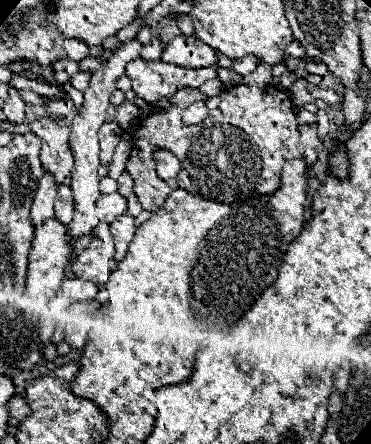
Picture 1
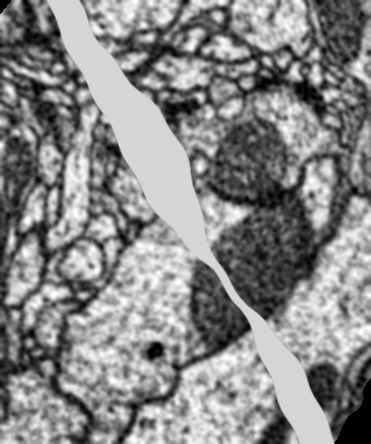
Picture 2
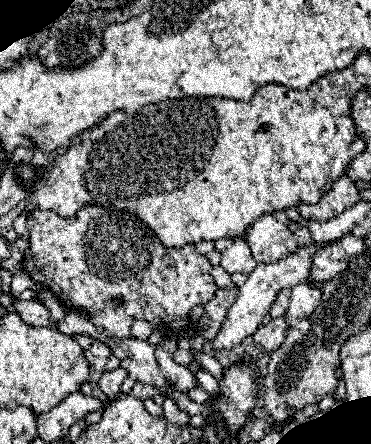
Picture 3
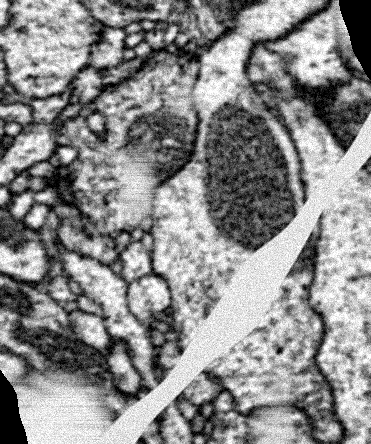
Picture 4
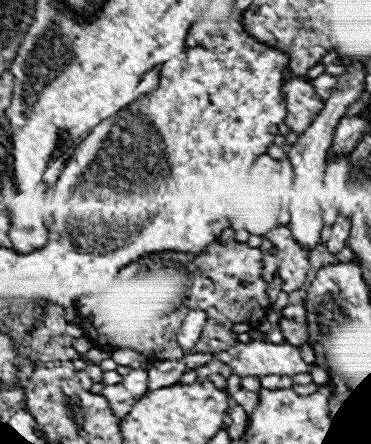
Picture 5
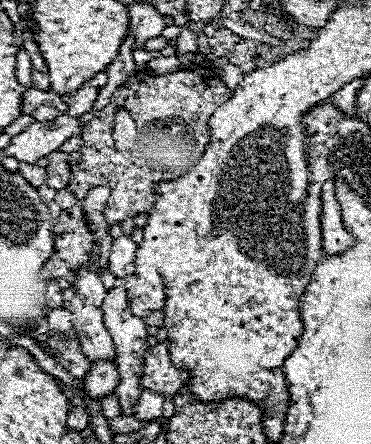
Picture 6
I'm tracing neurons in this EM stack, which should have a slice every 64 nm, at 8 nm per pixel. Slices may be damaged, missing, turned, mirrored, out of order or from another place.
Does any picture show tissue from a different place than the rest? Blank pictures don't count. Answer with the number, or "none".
none

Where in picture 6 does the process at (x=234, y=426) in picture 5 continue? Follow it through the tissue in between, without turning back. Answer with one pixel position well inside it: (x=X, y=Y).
(x=40, y=81)

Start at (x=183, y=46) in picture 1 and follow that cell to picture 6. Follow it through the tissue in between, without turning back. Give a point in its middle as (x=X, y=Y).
(x=80, y=103)

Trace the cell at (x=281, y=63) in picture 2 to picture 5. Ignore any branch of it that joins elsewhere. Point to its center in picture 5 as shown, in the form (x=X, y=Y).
(x=134, y=384)

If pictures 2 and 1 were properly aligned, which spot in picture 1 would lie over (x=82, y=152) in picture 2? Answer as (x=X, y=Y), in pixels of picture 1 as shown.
(x=86, y=135)

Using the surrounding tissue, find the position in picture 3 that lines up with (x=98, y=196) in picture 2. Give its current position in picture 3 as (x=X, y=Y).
(x=227, y=288)

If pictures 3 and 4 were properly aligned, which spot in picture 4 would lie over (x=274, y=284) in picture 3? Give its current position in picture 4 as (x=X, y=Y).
(x=106, y=297)

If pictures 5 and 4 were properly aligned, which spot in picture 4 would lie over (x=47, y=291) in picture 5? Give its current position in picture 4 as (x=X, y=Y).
(x=217, y=42)

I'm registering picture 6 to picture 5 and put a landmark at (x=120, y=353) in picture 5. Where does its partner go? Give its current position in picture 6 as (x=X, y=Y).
(x=169, y=67)

